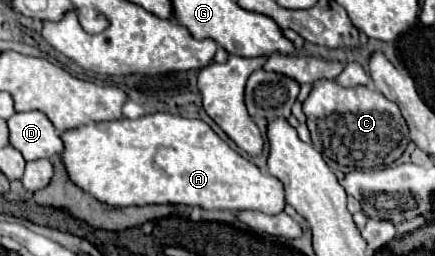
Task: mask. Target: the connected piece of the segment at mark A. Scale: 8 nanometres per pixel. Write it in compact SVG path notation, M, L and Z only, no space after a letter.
M156 112L136 120L84 124L62 132L60 138L64 140L60 158L68 178L108 206L172 204L278 214L286 204L282 182L234 152L202 120Z

